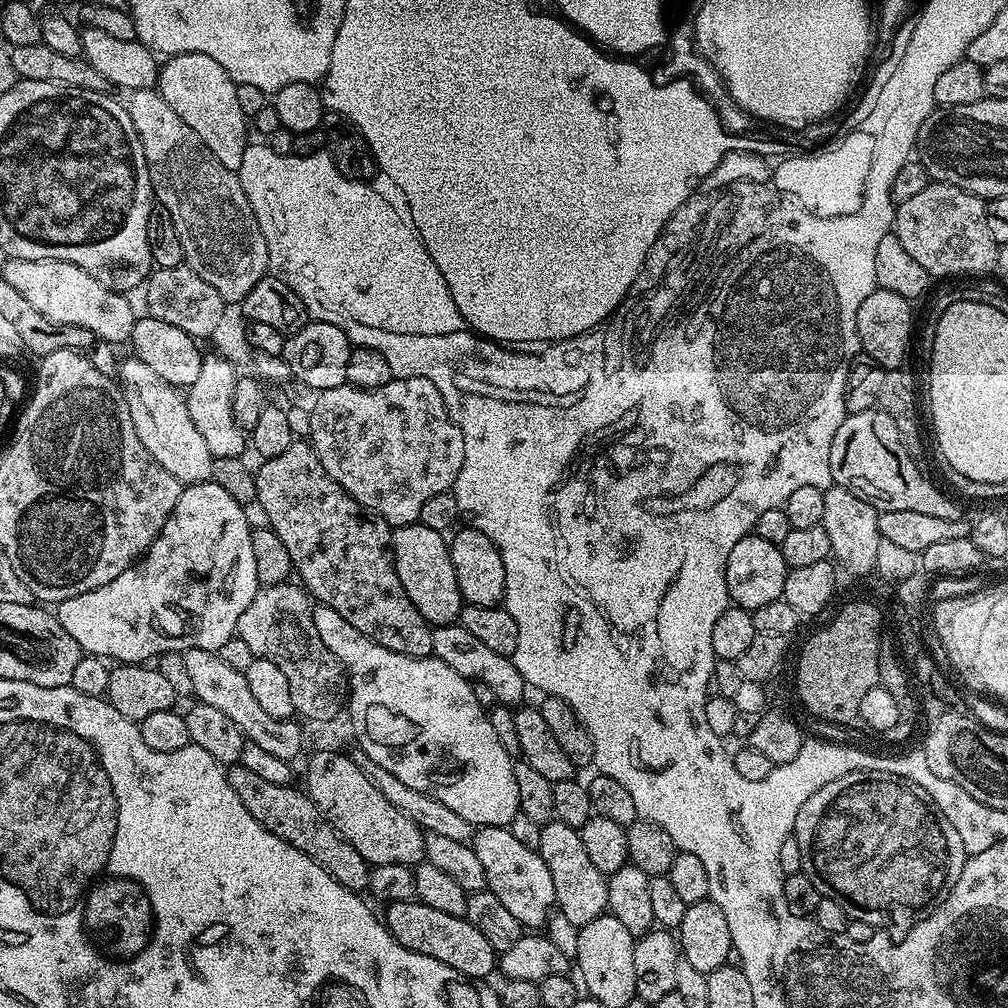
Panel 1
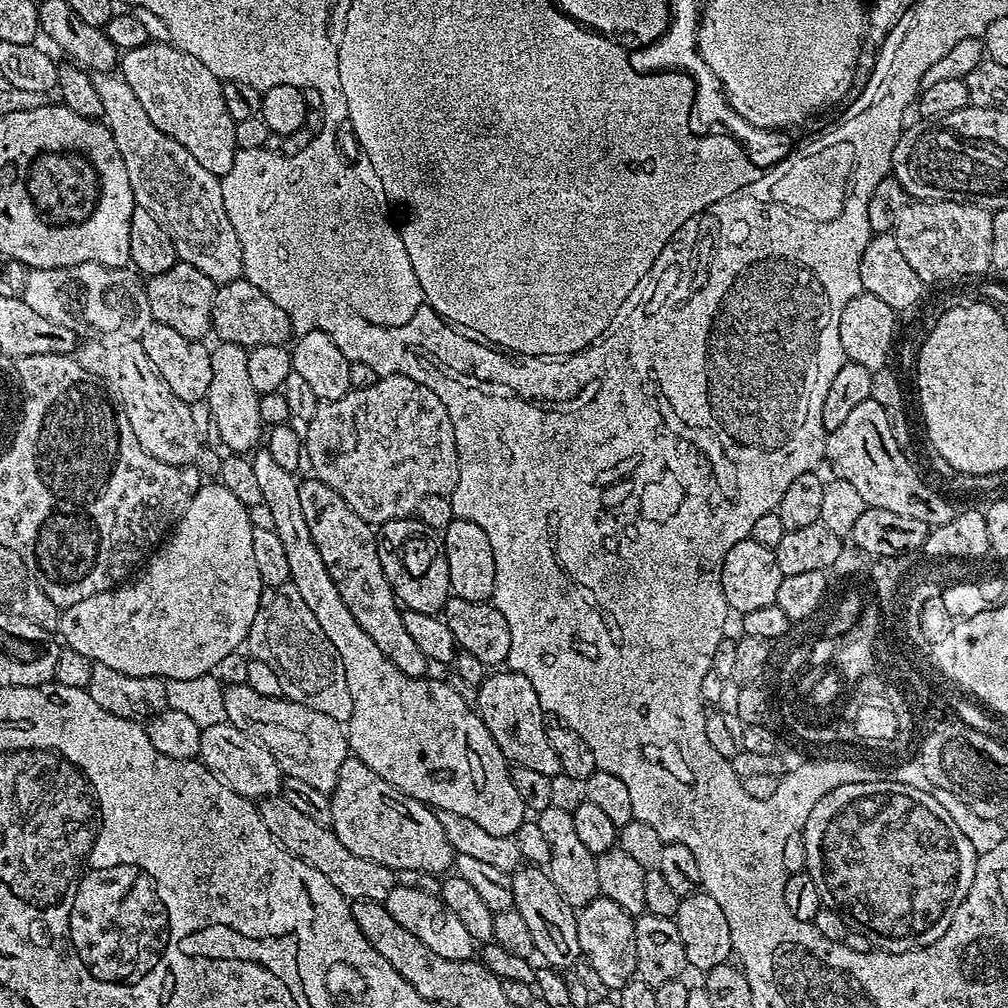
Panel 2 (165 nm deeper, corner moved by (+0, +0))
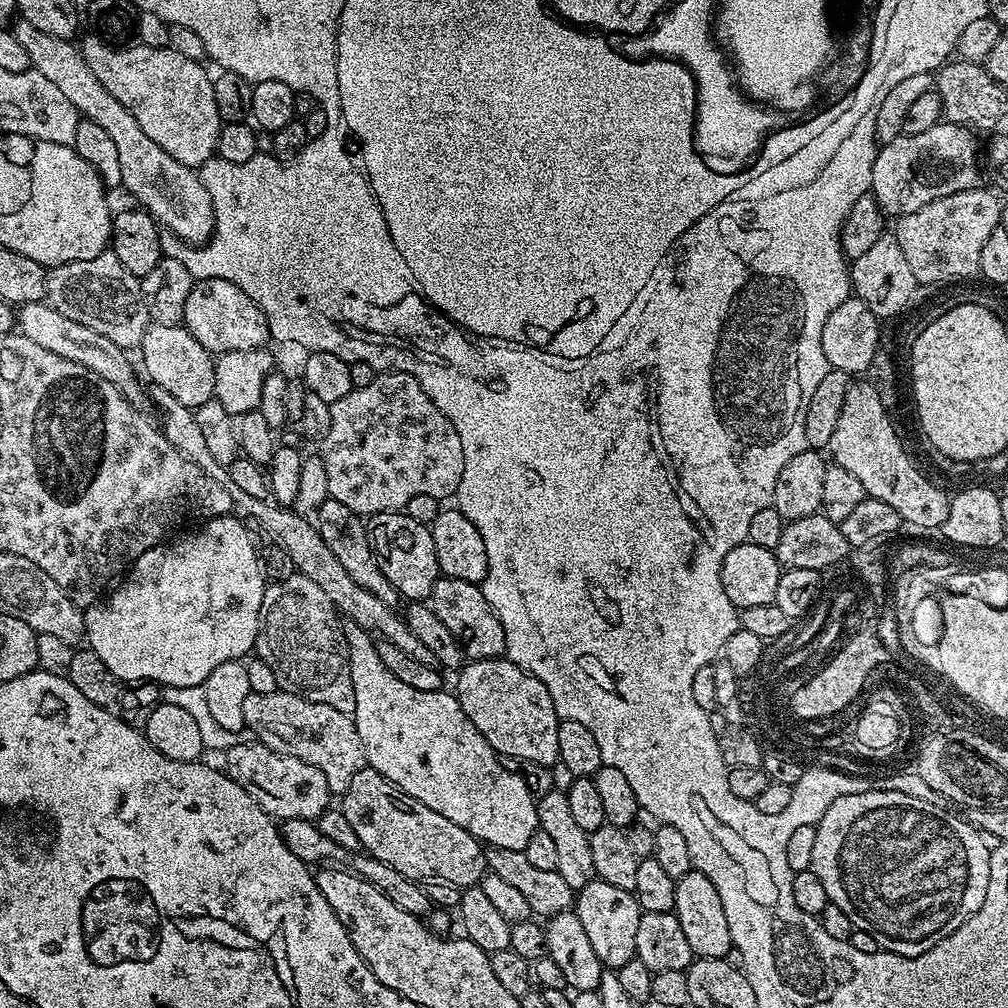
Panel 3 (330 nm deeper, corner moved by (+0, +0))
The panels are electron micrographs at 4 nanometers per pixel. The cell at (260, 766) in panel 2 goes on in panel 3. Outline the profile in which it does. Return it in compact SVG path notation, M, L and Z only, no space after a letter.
M241 742L227 749L223 753L223 771L228 773L231 780L238 782L238 786L242 786L246 790L246 794L250 794L250 798L254 798L254 802L258 802L258 806L262 806L264 812L277 821L319 821L320 816L330 807L331 800L328 799L333 799L334 796L334 793L328 789L328 779L324 777L322 770L310 766L310 762L302 762L302 758L297 756L283 756L267 748L265 744L259 742L251 743Z

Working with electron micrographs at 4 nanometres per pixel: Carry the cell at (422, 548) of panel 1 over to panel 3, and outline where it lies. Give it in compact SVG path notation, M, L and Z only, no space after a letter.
M382 512L371 517L368 524L368 538L376 555L378 566L401 597L408 602L424 602L431 597L434 582L442 575L438 558L434 554L434 538L431 527L414 522L403 512Z

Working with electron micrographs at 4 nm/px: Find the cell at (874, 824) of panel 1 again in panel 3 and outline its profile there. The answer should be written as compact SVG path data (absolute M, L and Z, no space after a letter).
M866 790L862 794L846 794L834 802L822 814L819 824L816 825L816 837L814 838L814 858L810 871L818 874L828 895L828 902L843 910L846 918L850 918L853 929L858 932L870 934L874 942L885 952L893 952L899 956L922 956L926 950L938 946L942 938L954 934L966 918L970 918L986 902L986 886L990 886L990 844L977 829L968 823L963 815L955 816L944 808L932 804L931 799L910 798L910 794L898 794L898 790Z

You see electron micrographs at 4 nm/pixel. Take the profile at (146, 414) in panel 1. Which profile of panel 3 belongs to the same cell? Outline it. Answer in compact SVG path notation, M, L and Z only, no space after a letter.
M45 301L21 305L16 312L16 324L19 333L30 338L38 346L53 351L58 357L66 358L67 361L78 362L79 365L86 366L92 373L106 378L132 404L138 406L142 404L143 398L145 400L146 392L143 392L132 362L128 358L129 353L116 342L111 342L110 338L104 334L100 334L80 322L71 321Z

